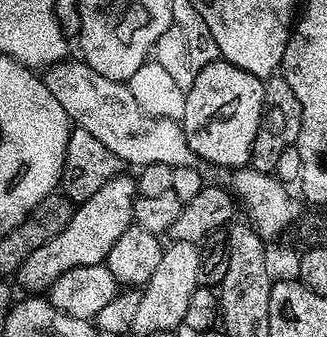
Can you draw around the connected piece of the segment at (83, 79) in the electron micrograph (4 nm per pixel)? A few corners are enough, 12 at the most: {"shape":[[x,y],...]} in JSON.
{"shape":[[83,60],[43,81],[74,127],[126,167],[197,166],[185,128],[153,118]]}

